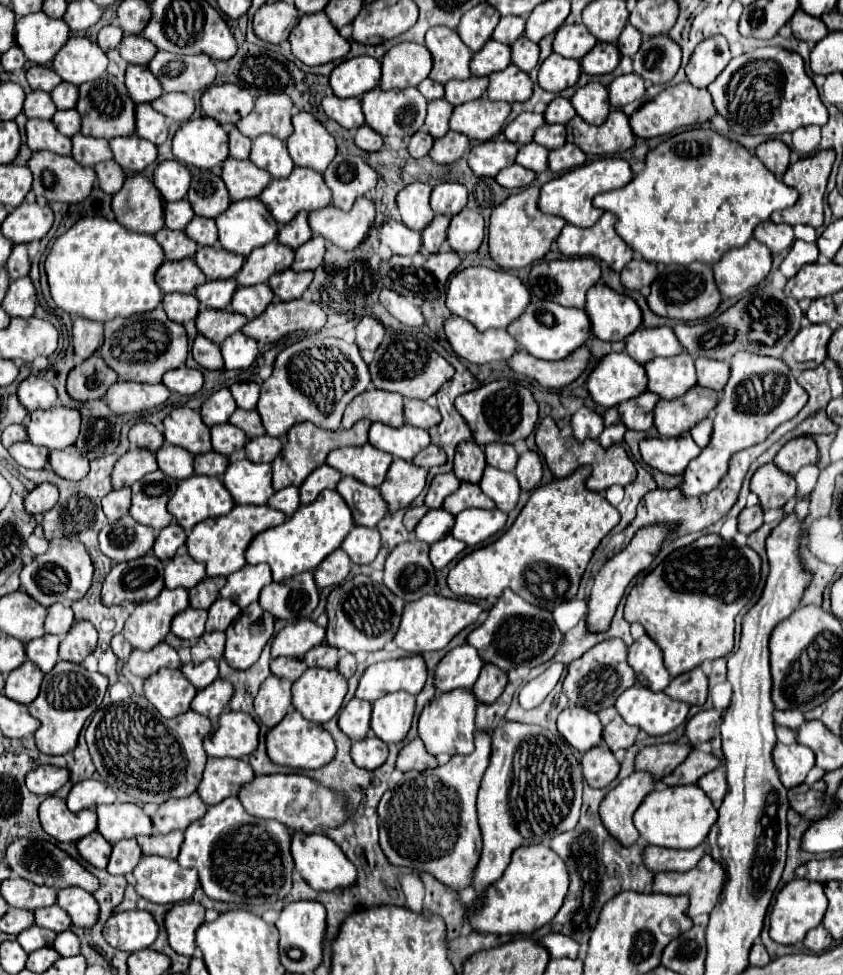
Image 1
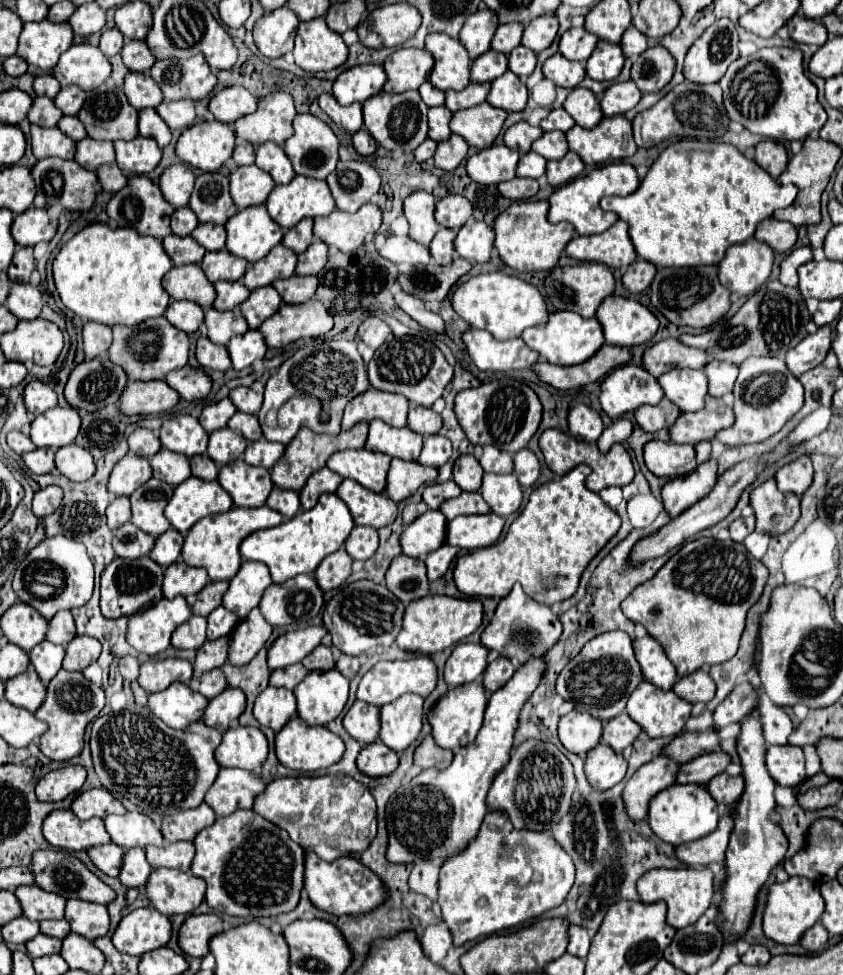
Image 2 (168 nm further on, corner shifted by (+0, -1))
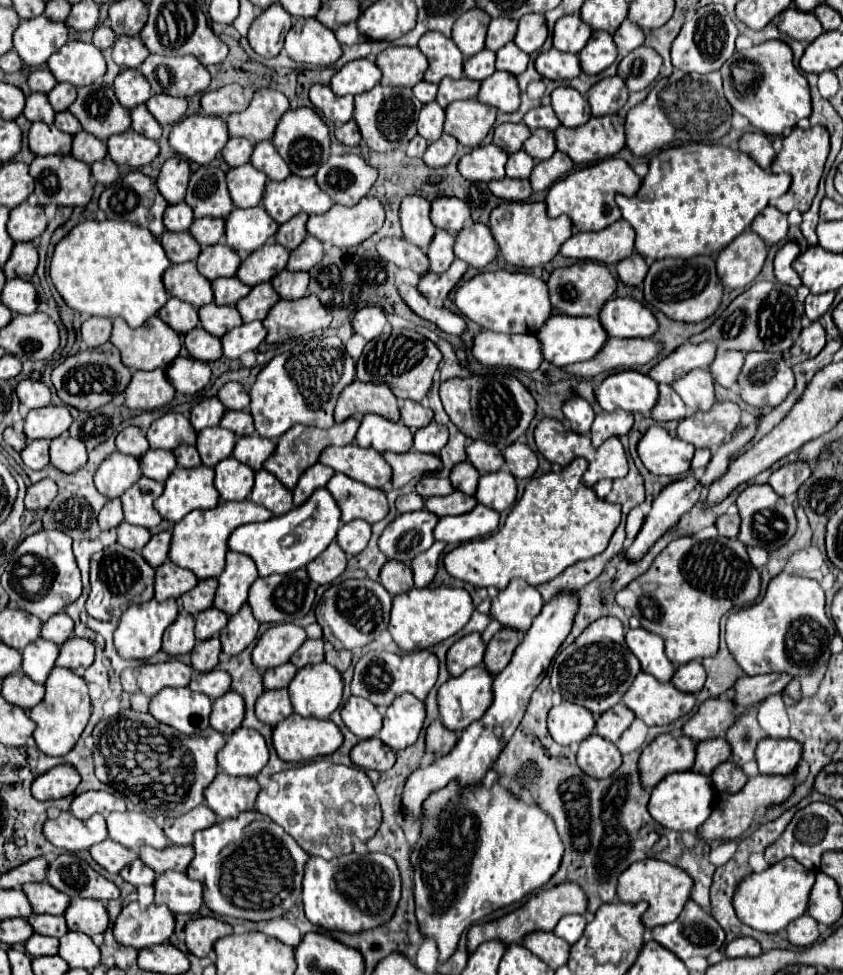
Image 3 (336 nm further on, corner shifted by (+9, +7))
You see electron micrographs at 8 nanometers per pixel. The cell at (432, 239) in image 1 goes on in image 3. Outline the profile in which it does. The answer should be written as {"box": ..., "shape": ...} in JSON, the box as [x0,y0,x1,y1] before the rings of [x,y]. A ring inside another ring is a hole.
{"box":[427,229,455,273],"shape":[[[437,229],[435,239],[431,241],[431,245],[427,249],[431,271],[443,273],[451,265],[451,261],[455,259],[455,255],[453,255],[453,241],[455,241],[455,237],[449,231]]]}

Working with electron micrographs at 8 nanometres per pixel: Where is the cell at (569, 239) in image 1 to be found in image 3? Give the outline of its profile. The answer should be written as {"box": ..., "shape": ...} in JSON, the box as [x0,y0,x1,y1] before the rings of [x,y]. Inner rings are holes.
{"box":[561,219,633,263],"shape":[[[619,219],[603,231],[575,233],[563,243],[561,255],[599,263],[619,263],[633,253],[633,239],[633,227],[625,219]]]}

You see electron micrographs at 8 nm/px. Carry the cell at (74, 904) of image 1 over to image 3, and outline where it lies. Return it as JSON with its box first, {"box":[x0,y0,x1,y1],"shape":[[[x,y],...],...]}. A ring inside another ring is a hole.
{"box":[65,899,109,937],"shape":[[[73,899],[65,911],[65,921],[71,931],[81,931],[89,937],[103,933],[109,925],[105,905],[95,899]]]}

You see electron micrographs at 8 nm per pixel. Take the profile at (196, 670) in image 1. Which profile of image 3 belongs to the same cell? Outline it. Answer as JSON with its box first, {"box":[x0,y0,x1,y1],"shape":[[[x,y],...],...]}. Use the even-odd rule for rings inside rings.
{"box":[189,669,231,699],"shape":[[[219,669],[199,673],[191,679],[189,689],[205,693],[211,699],[217,699],[217,697],[221,697],[223,693],[227,693],[231,689],[231,677],[225,671],[219,671]]]}

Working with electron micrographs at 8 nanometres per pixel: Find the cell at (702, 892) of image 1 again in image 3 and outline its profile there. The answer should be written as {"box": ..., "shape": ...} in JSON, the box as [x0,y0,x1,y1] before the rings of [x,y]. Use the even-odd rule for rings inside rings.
{"box":[617,859,693,929],"shape":[[[645,859],[639,863],[631,863],[627,871],[619,877],[619,887],[617,895],[625,903],[637,903],[637,901],[647,901],[649,909],[643,915],[643,923],[653,929],[659,925],[667,925],[679,917],[687,901],[691,899],[691,887],[693,879],[685,871],[679,871],[679,867],[671,867],[671,863],[663,863],[657,859]]]}

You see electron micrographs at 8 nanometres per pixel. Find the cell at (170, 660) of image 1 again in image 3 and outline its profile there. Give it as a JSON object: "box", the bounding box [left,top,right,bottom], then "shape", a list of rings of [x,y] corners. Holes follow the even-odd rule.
{"box":[137,659,191,697],"shape":[[[169,659],[165,663],[155,663],[155,665],[141,665],[137,683],[139,689],[147,695],[153,697],[159,689],[163,687],[187,687],[191,679],[191,667],[177,659]]]}

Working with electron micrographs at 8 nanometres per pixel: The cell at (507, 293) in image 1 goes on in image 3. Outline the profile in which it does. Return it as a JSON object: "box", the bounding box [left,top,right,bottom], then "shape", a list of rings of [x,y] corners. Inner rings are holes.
{"box":[455,271,553,333],"shape":[[[509,271],[479,273],[473,279],[465,281],[455,293],[455,305],[479,327],[495,333],[533,333],[553,311],[545,281],[527,273]]]}

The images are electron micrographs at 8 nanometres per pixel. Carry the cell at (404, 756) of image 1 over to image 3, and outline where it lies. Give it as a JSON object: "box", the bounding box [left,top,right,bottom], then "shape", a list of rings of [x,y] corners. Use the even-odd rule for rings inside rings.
{"box":[425,719,457,755],"shape":[[[435,719],[435,721],[427,727],[427,731],[425,731],[425,747],[427,747],[427,751],[431,751],[431,753],[441,753],[441,755],[445,755],[445,753],[451,751],[451,747],[455,745],[455,741],[457,741],[455,733],[449,731],[449,729],[445,729],[439,719]]]}

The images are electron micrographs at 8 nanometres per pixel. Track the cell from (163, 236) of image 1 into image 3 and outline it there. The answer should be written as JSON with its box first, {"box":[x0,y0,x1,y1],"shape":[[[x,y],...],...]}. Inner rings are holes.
{"box":[159,231,201,263],"shape":[[[165,231],[159,241],[161,241],[171,263],[195,261],[199,257],[199,251],[201,251],[199,243],[189,235],[189,231],[183,231],[183,233]]]}

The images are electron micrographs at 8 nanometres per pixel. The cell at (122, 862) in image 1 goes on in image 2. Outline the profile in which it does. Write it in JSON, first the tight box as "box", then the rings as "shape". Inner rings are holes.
{"box":[120,847,152,887],"shape":[[[134,847],[132,851],[126,851],[124,855],[124,865],[120,869],[120,881],[122,885],[126,887],[144,887],[148,877],[152,873],[152,867],[150,863],[146,861],[146,855],[144,855],[144,849],[138,849]]]}

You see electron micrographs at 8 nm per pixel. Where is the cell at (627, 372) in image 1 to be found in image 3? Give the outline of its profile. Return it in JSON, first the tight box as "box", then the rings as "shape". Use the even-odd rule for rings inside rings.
{"box":[595,369,657,415],"shape":[[[635,369],[619,371],[603,379],[603,383],[595,389],[595,397],[607,413],[621,407],[629,413],[643,413],[647,415],[655,401],[657,401],[657,383]]]}

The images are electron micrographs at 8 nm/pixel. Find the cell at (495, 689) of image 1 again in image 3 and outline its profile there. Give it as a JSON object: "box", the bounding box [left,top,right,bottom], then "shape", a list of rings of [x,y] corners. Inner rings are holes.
{"box":[483,629,519,675],"shape":[[[499,629],[493,635],[493,639],[487,643],[487,651],[485,651],[485,659],[483,659],[485,669],[491,671],[491,675],[501,673],[507,667],[507,663],[511,661],[517,643],[519,643],[517,631]]]}

